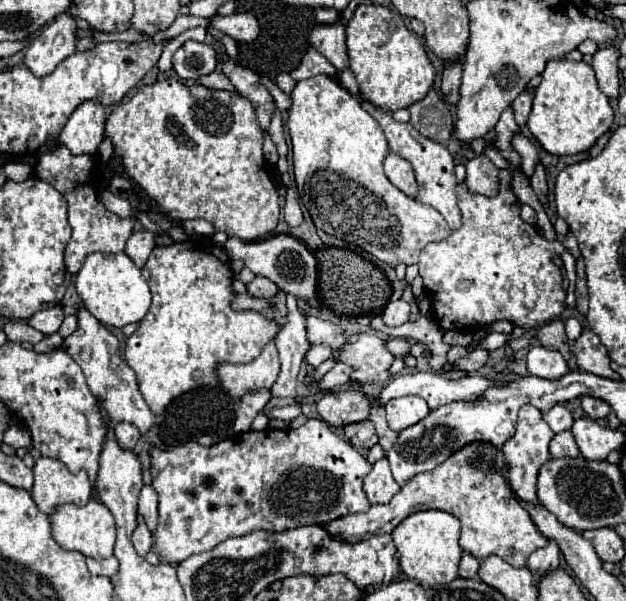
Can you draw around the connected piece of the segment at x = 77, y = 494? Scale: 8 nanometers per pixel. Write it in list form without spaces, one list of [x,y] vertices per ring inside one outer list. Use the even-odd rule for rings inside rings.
[[[39,458],[33,466],[35,484],[31,496],[41,512],[51,514],[59,504],[77,504],[83,506],[89,502],[93,484],[85,470],[71,474],[67,466],[55,458]]]

